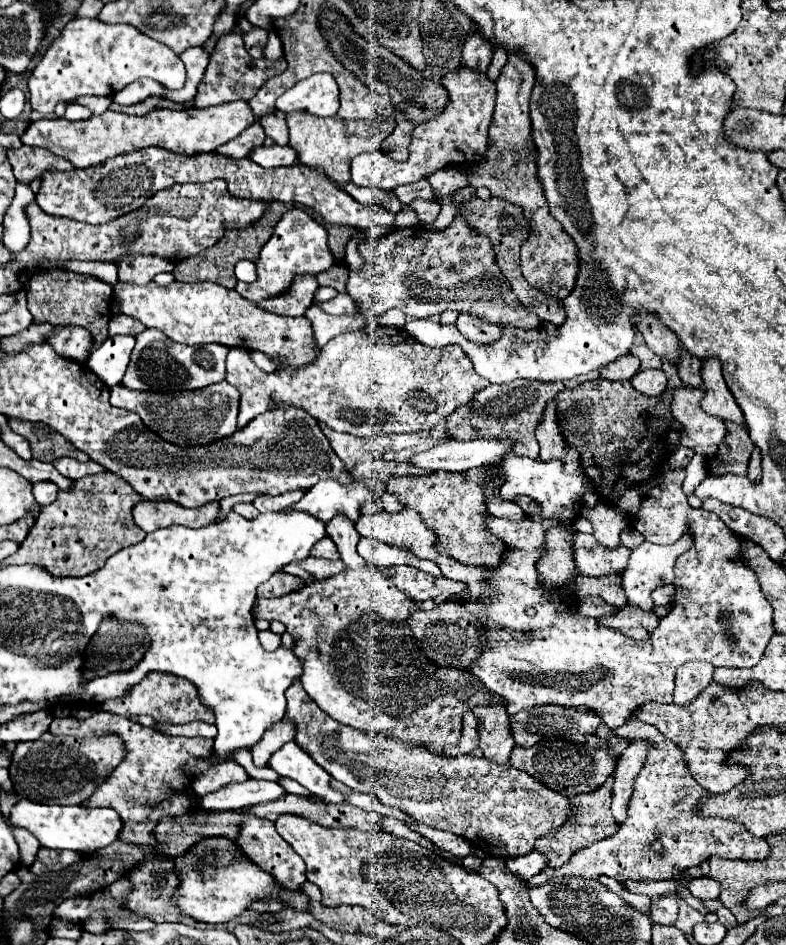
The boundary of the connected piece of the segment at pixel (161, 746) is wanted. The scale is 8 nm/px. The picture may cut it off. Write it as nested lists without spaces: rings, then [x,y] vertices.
[[[95,712],[87,720],[79,720],[73,716],[67,718],[53,718],[49,730],[57,736],[95,736],[95,734],[119,734],[129,748],[129,754],[119,764],[117,770],[113,770],[111,778],[107,778],[93,795],[88,798],[85,806],[107,806],[113,808],[125,818],[125,834],[121,834],[121,840],[133,842],[133,844],[153,844],[151,832],[159,824],[161,816],[167,822],[175,822],[177,818],[191,820],[197,816],[197,798],[193,790],[189,790],[191,782],[179,772],[181,764],[185,764],[193,756],[211,756],[213,740],[195,736],[169,736],[161,734],[153,728],[145,728],[139,722],[133,722],[129,718],[109,714],[109,712]]]

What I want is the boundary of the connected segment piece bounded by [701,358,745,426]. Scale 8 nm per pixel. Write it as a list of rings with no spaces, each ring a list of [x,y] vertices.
[[[709,358],[703,362],[703,390],[705,398],[701,400],[701,408],[707,414],[745,426],[743,412],[723,380],[721,362],[717,362],[717,358]]]

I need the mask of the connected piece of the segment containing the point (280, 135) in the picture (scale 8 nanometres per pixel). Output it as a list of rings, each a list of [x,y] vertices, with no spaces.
[[[273,110],[271,114],[259,118],[259,122],[265,128],[265,134],[275,140],[275,144],[279,144],[279,146],[287,144],[287,122],[285,122],[285,114],[281,114],[279,110]]]

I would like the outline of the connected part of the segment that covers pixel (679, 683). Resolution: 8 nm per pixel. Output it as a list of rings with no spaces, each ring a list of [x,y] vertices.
[[[685,662],[675,674],[675,704],[689,704],[713,680],[713,666],[709,662]]]

